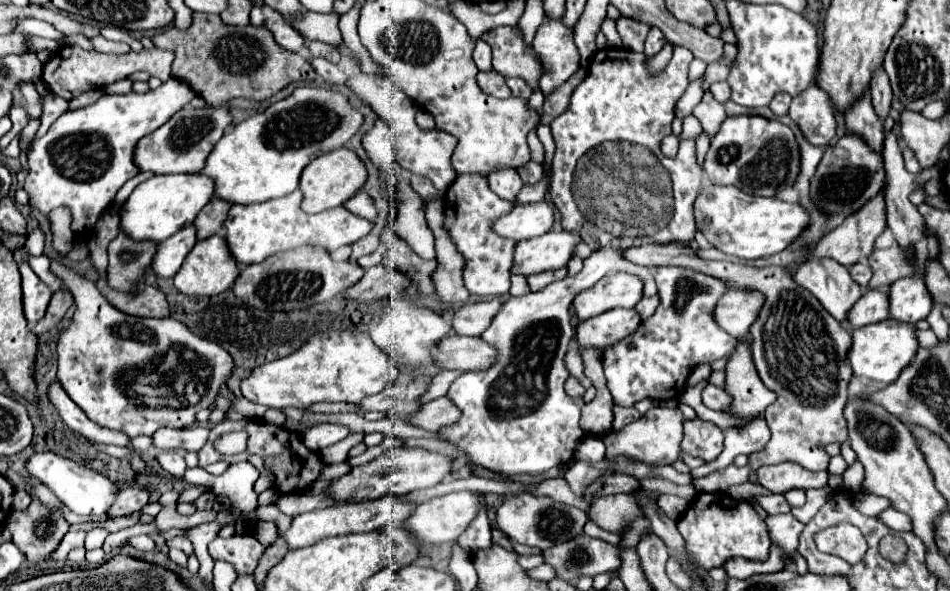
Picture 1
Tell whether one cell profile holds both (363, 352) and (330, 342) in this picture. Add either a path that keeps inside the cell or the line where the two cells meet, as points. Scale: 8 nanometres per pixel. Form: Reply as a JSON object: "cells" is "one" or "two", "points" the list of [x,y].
{"cells":"one","points":[[344,350]]}

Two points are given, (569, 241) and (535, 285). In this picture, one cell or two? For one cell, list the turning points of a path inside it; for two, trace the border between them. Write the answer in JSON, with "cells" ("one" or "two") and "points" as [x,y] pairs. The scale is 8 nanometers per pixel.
{"cells":"two","points":[[526,276],[533,275],[536,273],[542,273],[542,271],[567,268]]}

